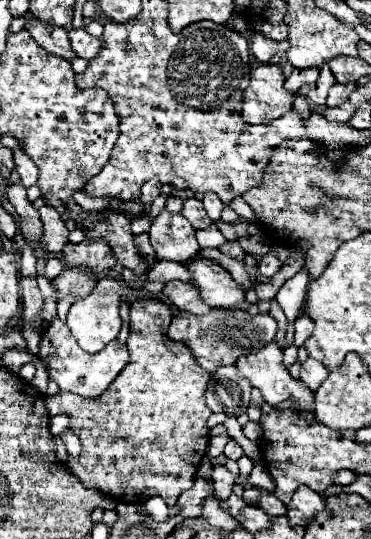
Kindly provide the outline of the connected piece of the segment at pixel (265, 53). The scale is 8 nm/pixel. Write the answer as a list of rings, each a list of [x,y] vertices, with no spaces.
[[[254,35],[252,39],[252,53],[260,63],[268,63],[268,59],[272,55],[276,55],[278,51],[288,51],[288,41],[280,41],[280,43],[272,43],[270,39],[264,39],[262,35]]]

